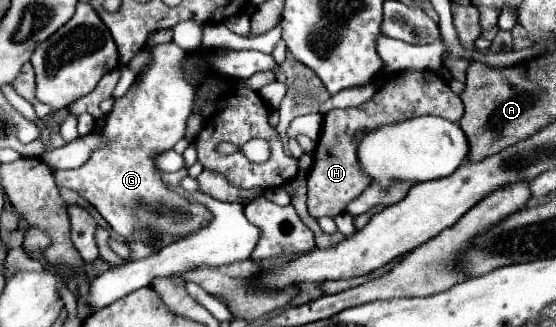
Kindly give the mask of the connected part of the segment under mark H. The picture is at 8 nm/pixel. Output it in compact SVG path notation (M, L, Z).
M416 69L394 73L392 79L370 101L366 101L360 107L330 111L324 117L322 135L320 135L318 147L314 151L314 165L312 165L312 171L308 175L308 213L310 213L310 217L320 219L320 217L336 217L336 215L344 213L346 205L350 201L354 201L354 197L358 197L370 185L370 179L362 173L362 167L358 165L358 153L356 153L358 145L354 143L356 137L370 133L370 129L378 129L382 125L392 125L392 123L406 121L410 117L422 117L422 115L440 115L444 119L458 121L464 115L464 105L462 105L460 97L450 91L448 83L440 75L436 75L434 71L416 71Z

